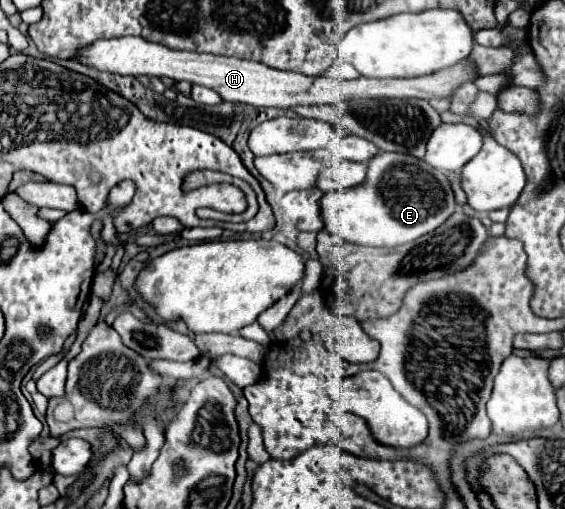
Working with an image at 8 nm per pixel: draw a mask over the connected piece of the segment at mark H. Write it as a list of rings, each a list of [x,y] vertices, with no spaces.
[[[118,37],[118,39],[98,39],[90,45],[84,45],[76,51],[74,57],[78,63],[86,67],[94,67],[98,71],[108,71],[116,75],[156,75],[156,77],[170,77],[174,81],[190,81],[204,87],[214,89],[224,101],[238,101],[250,105],[264,105],[264,107],[296,107],[296,105],[338,105],[348,103],[354,99],[432,99],[432,97],[448,97],[452,91],[476,79],[476,71],[468,59],[462,63],[438,71],[434,75],[418,77],[418,79],[368,79],[358,77],[352,81],[336,81],[326,75],[310,77],[302,73],[288,73],[280,69],[266,67],[256,61],[236,59],[236,57],[218,57],[208,53],[192,53],[192,51],[174,51],[160,43],[146,41],[142,37]]]

